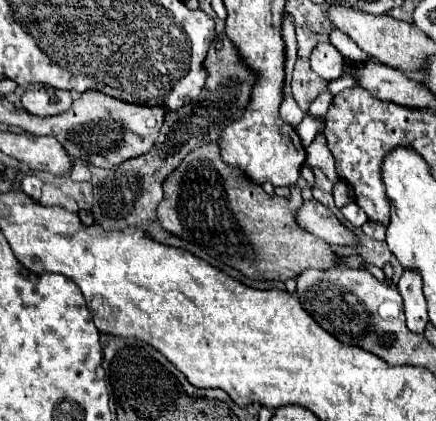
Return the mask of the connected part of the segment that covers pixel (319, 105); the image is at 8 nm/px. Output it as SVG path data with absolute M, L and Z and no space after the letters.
M327 91L321 93L321 95L313 101L313 105L309 107L309 113L317 113L319 117L325 117L331 101L333 101L333 93L327 93Z

